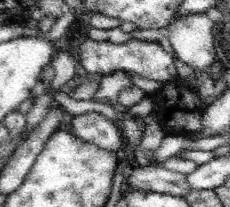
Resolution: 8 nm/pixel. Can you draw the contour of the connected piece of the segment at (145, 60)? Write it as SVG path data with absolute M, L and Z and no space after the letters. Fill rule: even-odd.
M87 38L79 48L79 64L89 74L108 75L117 71L131 71L145 79L169 83L178 80L174 59L163 50L159 41L131 39L125 44L112 44L110 41L97 41Z

